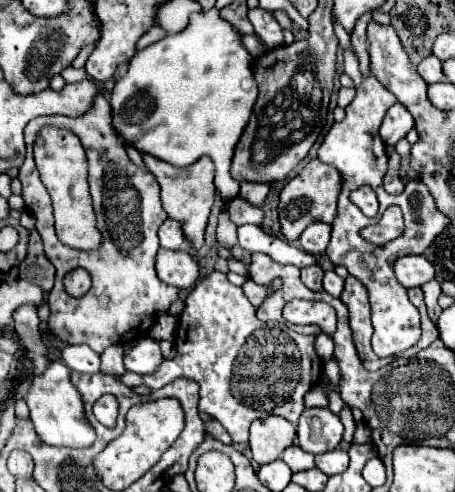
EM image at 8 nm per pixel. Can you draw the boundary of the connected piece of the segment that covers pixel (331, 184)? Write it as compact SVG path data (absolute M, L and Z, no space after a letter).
M311 159L297 177L289 179L279 193L279 223L281 233L287 241L297 241L303 229L313 221L333 223L337 217L337 195L339 195L339 173L335 167Z

